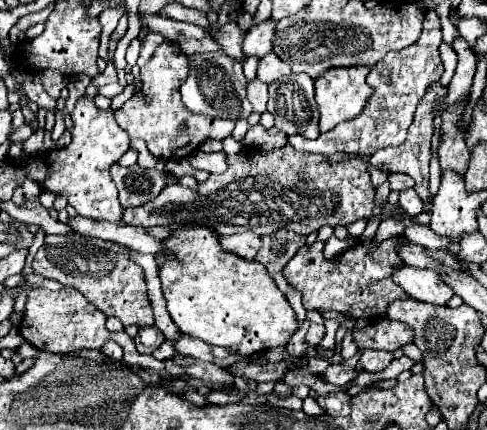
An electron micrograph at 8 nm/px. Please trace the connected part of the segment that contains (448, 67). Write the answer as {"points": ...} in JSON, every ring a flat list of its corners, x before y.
{"points":[[444,42,441,44,439,51,444,65,444,73,440,78,440,83,443,86,448,86,454,75,458,57,452,47]]}

